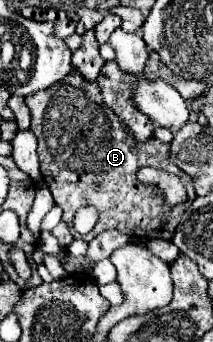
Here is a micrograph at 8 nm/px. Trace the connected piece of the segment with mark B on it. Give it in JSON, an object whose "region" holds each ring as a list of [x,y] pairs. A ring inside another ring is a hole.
{"region":[[[72,68],[72,72],[64,80],[60,80],[60,84],[52,84],[52,88],[46,88],[44,92],[36,92],[32,96],[26,96],[26,104],[32,112],[30,132],[38,138],[40,172],[52,192],[56,204],[64,210],[62,220],[72,228],[74,238],[82,238],[84,242],[90,242],[100,232],[106,232],[112,228],[132,234],[140,240],[152,240],[152,238],[170,240],[172,238],[172,236],[160,236],[160,232],[174,232],[176,226],[180,224],[182,212],[192,204],[197,195],[192,188],[190,176],[184,174],[180,168],[176,168],[170,162],[170,146],[168,144],[164,144],[156,138],[146,140],[144,144],[136,144],[136,140],[132,140],[132,136],[128,136],[128,128],[124,128],[124,124],[120,124],[120,118],[104,104],[104,100],[100,96],[98,82],[84,80],[84,76],[80,76],[80,72],[76,72],[76,68]],[[140,166],[152,166],[152,168],[160,168],[160,170],[180,176],[180,180],[184,180],[184,186],[188,192],[188,200],[178,206],[164,204],[164,200],[160,200],[160,196],[156,196],[156,192],[152,192],[152,188],[148,188],[148,184],[140,184],[140,180],[136,180],[136,172],[140,170]],[[86,204],[94,206],[98,210],[98,222],[92,228],[92,232],[82,236],[74,230],[72,220],[74,220],[76,210]]]}

